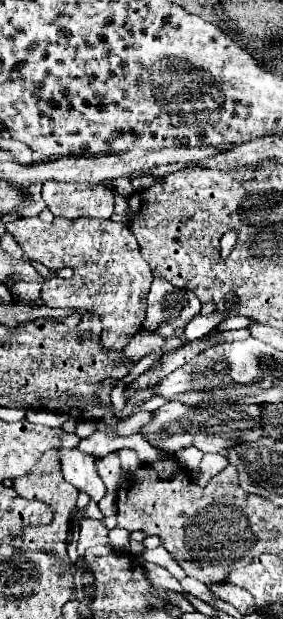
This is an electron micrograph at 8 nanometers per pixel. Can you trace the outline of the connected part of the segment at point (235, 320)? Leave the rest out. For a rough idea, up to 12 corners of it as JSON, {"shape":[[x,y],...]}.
{"shape":[[229,317],[217,329],[247,329],[257,323],[251,317]]}

